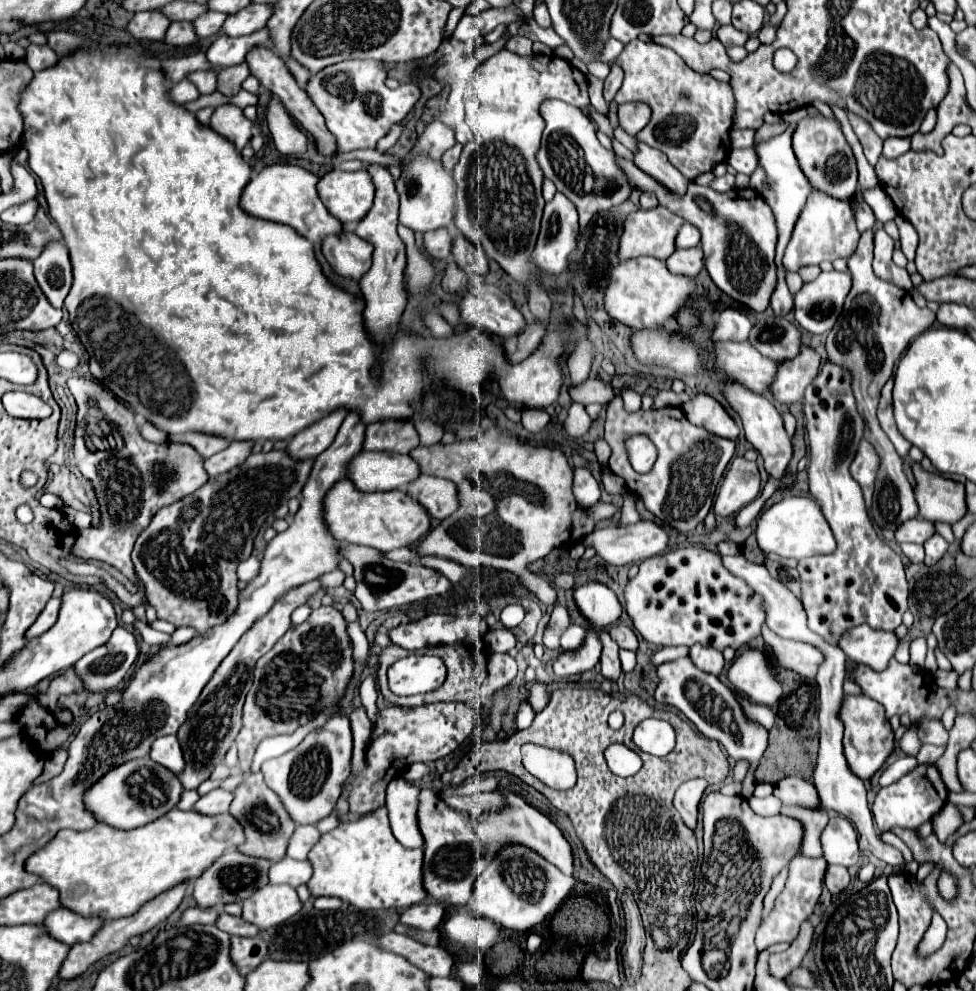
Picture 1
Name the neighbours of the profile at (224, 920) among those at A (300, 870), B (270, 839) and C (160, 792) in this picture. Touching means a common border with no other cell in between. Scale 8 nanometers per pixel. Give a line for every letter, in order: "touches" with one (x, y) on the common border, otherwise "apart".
A: apart
B: apart
C: apart

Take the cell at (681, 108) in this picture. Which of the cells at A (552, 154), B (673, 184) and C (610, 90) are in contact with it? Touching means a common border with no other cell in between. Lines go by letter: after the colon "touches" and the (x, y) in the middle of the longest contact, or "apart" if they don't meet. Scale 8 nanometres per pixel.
A: apart
B: touches (667, 159)
C: touches (622, 78)

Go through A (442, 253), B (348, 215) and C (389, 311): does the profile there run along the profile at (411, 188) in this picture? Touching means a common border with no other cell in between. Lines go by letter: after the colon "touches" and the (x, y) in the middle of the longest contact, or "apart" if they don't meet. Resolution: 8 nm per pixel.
A: touches (439, 228)
B: apart
C: touches (398, 200)

